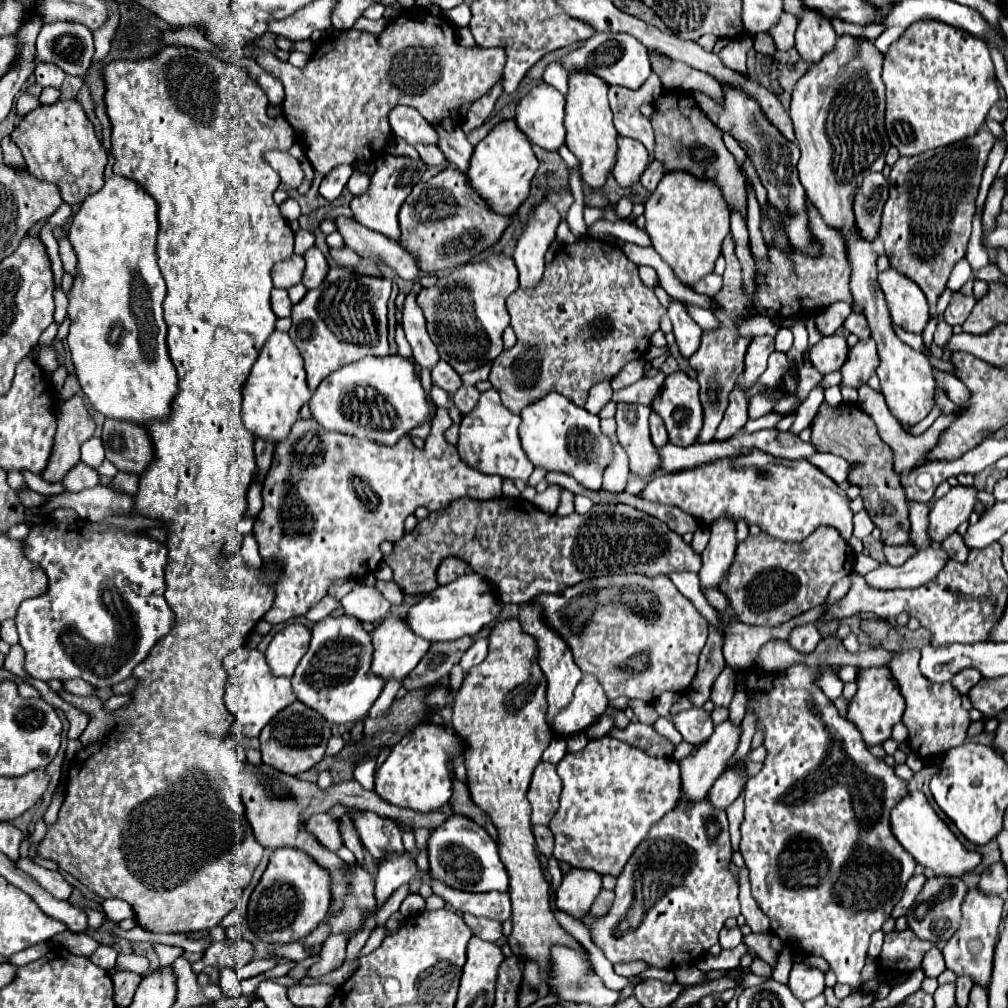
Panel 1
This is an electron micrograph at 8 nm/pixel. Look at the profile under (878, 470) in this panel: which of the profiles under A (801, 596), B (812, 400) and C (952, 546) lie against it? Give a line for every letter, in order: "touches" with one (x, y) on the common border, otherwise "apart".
A: apart
B: touches (816, 413)
C: apart

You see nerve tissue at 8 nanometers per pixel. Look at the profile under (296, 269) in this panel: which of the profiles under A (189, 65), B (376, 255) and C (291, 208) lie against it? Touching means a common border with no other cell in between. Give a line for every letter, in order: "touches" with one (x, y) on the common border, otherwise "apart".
A: touches (272, 269)
B: apart
C: apart

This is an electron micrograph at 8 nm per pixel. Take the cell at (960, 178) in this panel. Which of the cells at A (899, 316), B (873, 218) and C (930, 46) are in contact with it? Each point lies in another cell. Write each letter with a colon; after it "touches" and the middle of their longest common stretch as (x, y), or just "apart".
A: touches (916, 284)
B: touches (883, 208)
C: touches (944, 145)

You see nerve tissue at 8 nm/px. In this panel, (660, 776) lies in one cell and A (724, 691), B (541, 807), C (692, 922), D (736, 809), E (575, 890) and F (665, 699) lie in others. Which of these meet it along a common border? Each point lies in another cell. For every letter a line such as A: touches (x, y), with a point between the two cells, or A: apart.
A: apart
B: touches (559, 796)
C: touches (645, 838)
D: apart
E: touches (587, 868)
F: apart

